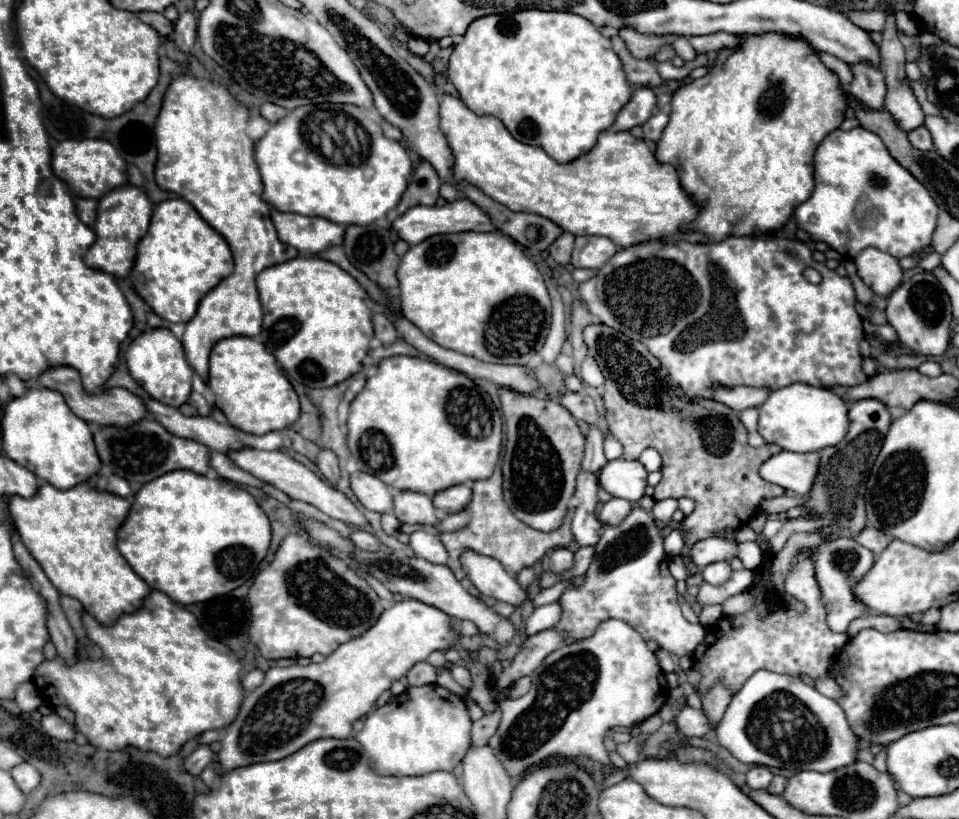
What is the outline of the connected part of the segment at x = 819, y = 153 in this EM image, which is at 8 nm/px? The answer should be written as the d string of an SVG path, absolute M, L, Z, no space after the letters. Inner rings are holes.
M862 126L848 132L840 128L830 132L816 150L814 168L816 168L814 170L816 188L812 196L806 202L802 202L794 212L798 226L810 232L814 242L818 240L826 242L830 248L834 248L838 254L842 254L848 260L868 246L888 252L894 258L904 258L914 254L916 250L930 248L932 232L936 228L938 206L934 198L928 194L928 190L888 154L878 134Z

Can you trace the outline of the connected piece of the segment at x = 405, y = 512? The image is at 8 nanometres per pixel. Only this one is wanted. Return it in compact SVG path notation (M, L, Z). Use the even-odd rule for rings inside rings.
M394 492L394 514L404 524L426 524L432 526L438 522L438 512L432 506L430 496L420 492Z

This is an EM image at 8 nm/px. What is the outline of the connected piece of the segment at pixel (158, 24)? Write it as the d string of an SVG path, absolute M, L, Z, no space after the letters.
M138 12L138 18L142 22L146 22L146 24L150 24L164 38L170 36L172 30L174 30L174 24L168 18L164 18L162 14L158 14L158 12Z

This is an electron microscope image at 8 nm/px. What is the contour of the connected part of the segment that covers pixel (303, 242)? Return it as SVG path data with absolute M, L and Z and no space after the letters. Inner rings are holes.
M272 208L272 222L278 238L302 254L320 254L328 246L338 246L344 240L344 226L326 218L282 214Z

